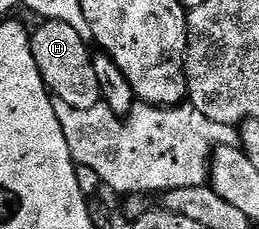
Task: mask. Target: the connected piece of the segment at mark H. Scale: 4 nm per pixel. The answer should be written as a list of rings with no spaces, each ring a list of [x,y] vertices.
[[[42,21],[40,25],[41,27],[37,31],[34,29],[31,34],[33,55],[50,95],[63,100],[63,104],[71,104],[71,108],[76,110],[102,105],[98,77],[95,76],[92,63],[94,55],[89,52],[90,43],[87,38],[79,36],[68,24]]]

